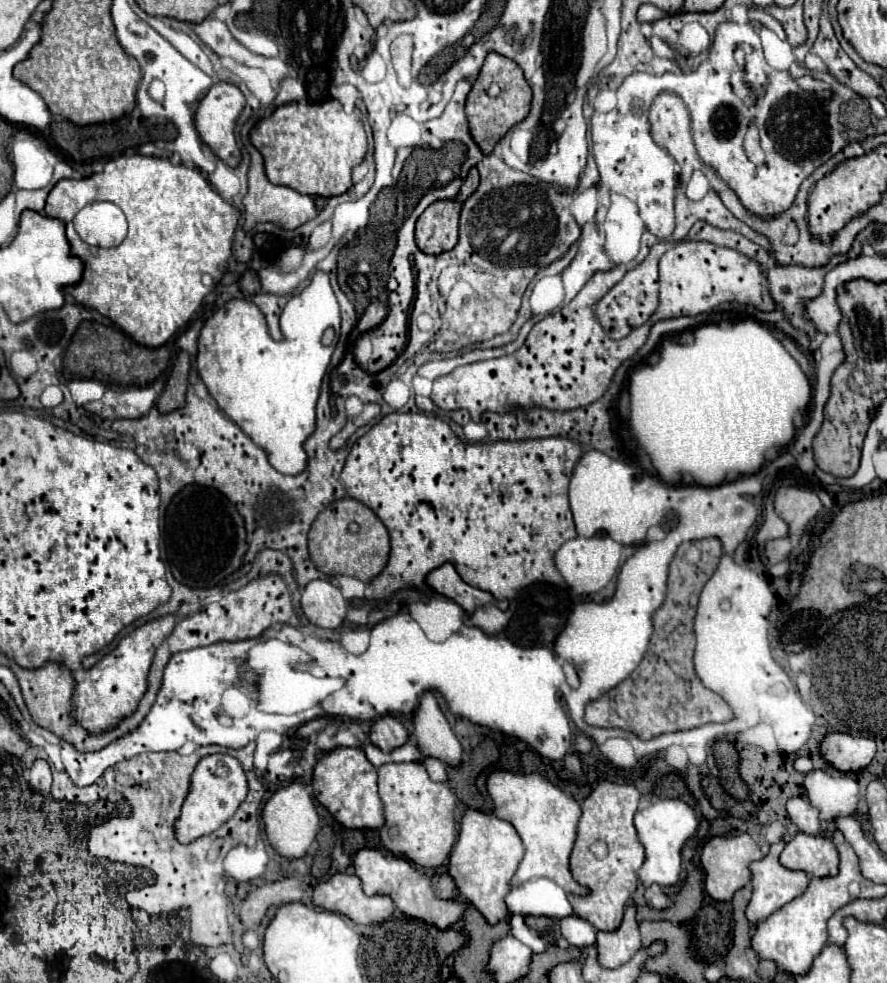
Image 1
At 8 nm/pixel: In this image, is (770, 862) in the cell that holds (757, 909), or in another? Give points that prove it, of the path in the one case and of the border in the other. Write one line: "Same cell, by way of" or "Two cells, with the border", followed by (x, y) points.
Same cell, by way of (762, 886)

